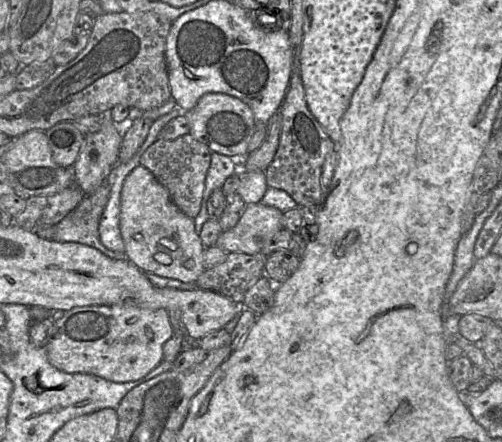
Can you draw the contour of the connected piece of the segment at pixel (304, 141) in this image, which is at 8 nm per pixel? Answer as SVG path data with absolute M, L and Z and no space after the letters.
M301 77L290 78L290 85L280 106L282 116L279 144L272 162L265 170L268 187L287 192L300 205L315 205L322 197L320 177L325 158L336 145L309 111Z

